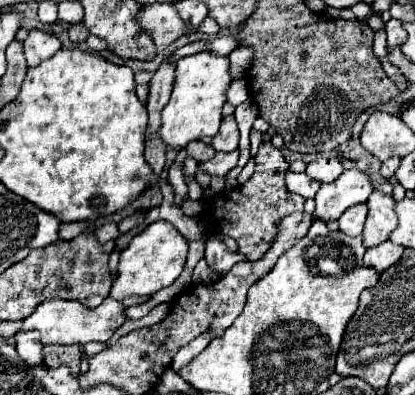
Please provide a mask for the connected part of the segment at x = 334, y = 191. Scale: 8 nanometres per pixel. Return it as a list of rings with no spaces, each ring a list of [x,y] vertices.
[[[356,168],[344,170],[338,180],[332,184],[322,184],[322,188],[316,194],[316,210],[314,218],[328,222],[328,220],[338,220],[340,214],[358,204],[366,202],[368,196],[372,194],[372,184],[368,176]]]

